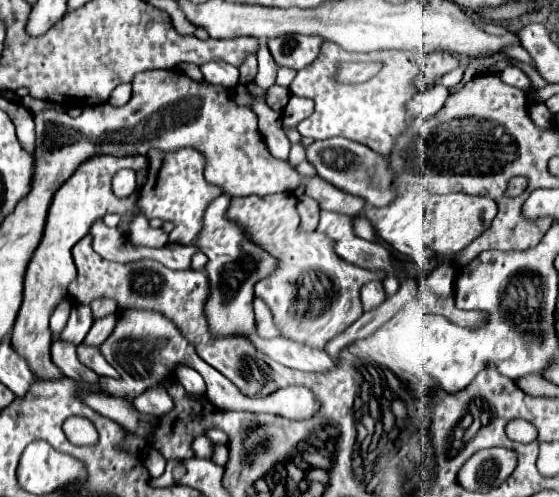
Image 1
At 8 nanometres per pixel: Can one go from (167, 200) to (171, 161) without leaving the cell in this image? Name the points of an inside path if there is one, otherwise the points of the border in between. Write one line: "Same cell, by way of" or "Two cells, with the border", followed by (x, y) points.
Same cell, by way of (164, 184)

